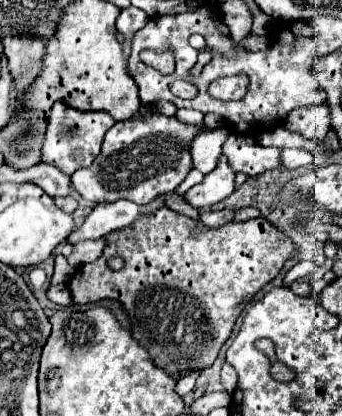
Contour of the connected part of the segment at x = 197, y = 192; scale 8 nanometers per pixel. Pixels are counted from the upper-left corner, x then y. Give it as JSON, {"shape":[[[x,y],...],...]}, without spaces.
{"shape":[[[220,155],[216,169],[208,173],[200,185],[194,185],[192,189],[186,191],[190,205],[198,209],[198,207],[210,207],[214,203],[220,203],[234,191],[234,179],[236,173],[228,165],[228,157]]]}

